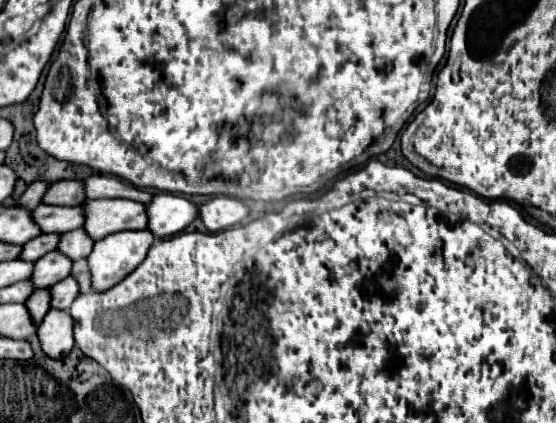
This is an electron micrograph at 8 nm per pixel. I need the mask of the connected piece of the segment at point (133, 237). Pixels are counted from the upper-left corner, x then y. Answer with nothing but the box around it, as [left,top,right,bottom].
[87,229,155,293]

